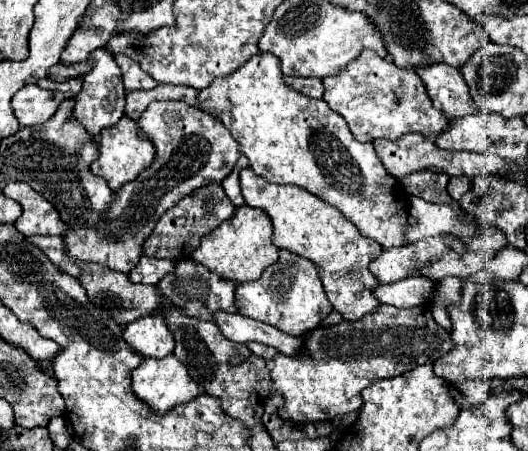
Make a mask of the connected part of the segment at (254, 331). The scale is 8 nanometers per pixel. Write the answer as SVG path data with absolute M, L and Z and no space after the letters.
M217 309L217 311L213 311L213 321L223 331L223 335L235 343L257 341L263 345L271 345L279 353L287 353L287 355L291 355L291 353L295 353L295 349L299 349L299 337L291 337L263 321L255 321L255 319L239 315L239 313L227 313L223 309Z

